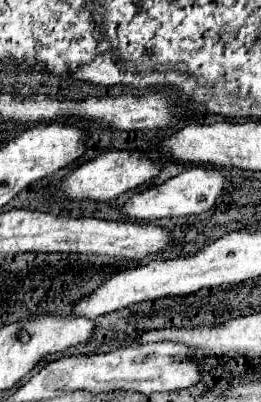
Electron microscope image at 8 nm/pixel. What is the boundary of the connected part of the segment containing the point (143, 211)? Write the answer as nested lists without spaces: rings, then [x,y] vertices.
[[[191,166],[191,168],[183,170],[179,176],[171,178],[155,188],[133,194],[123,206],[119,206],[119,210],[131,218],[149,220],[149,222],[157,220],[157,218],[167,218],[167,216],[201,214],[215,204],[217,196],[225,190],[227,182],[229,182],[229,174],[225,170],[217,170],[211,166]]]

